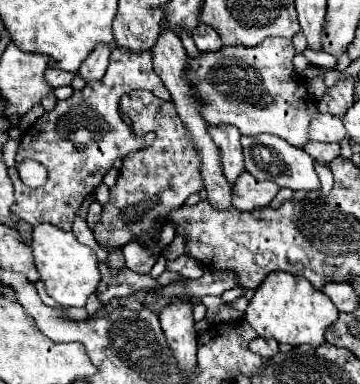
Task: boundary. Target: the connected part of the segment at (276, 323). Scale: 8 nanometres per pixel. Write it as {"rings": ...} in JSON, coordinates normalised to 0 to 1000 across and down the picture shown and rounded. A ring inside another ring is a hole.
{"rings":[[[758,708],[708,755],[675,828],[725,880],[764,880],[769,891],[808,901],[892,901],[903,896],[903,859],[936,833],[936,818],[942,807],[931,792],[903,776],[892,755],[875,755],[847,724],[814,719],[803,708]]]}

